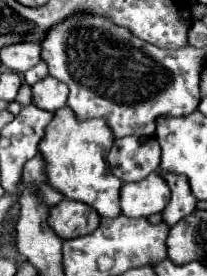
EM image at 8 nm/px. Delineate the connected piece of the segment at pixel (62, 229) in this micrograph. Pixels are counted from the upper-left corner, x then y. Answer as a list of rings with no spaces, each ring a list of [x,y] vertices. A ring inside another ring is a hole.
[[[63,199],[59,205],[49,209],[47,225],[61,237],[61,239],[75,239],[89,235],[97,229],[99,215],[85,203],[77,203],[71,199]]]

